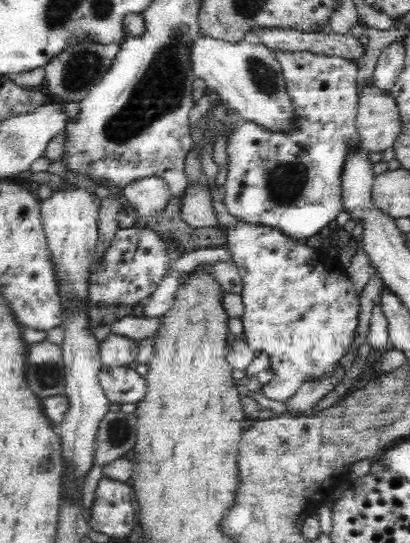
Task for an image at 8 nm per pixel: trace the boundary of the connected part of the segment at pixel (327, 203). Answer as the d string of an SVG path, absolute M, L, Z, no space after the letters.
M272 51L282 65L295 119L286 132L270 132L252 122L241 122L230 132L226 146L228 173L223 184L223 202L229 213L240 222L273 227L297 242L303 242L320 233L344 211L341 201L342 170L345 159L361 146L355 126L359 106L356 62L311 51Z

